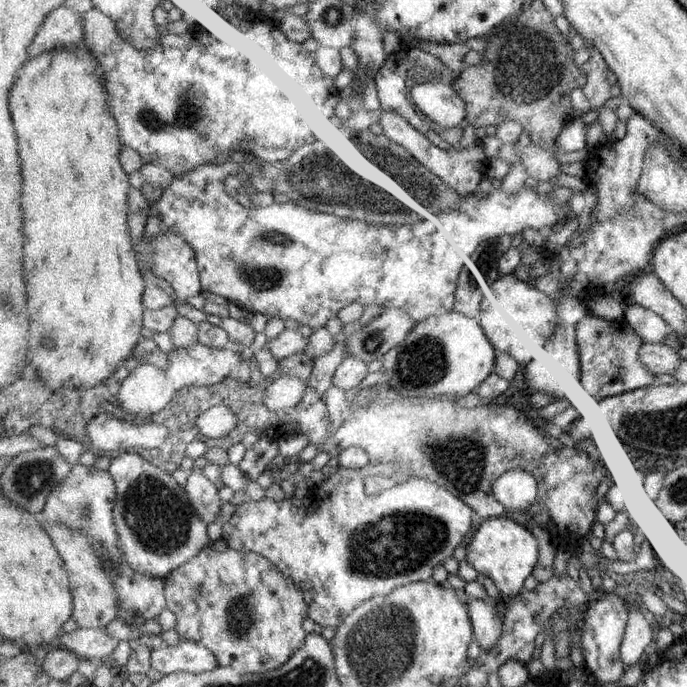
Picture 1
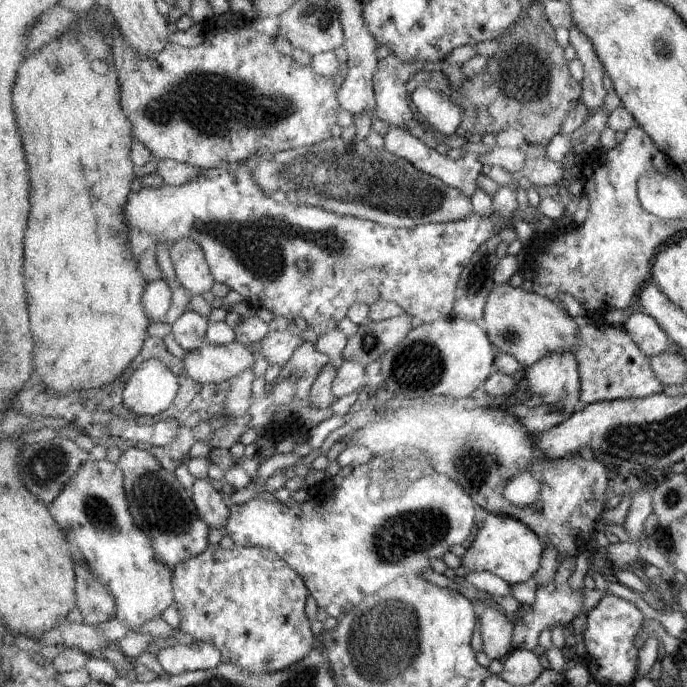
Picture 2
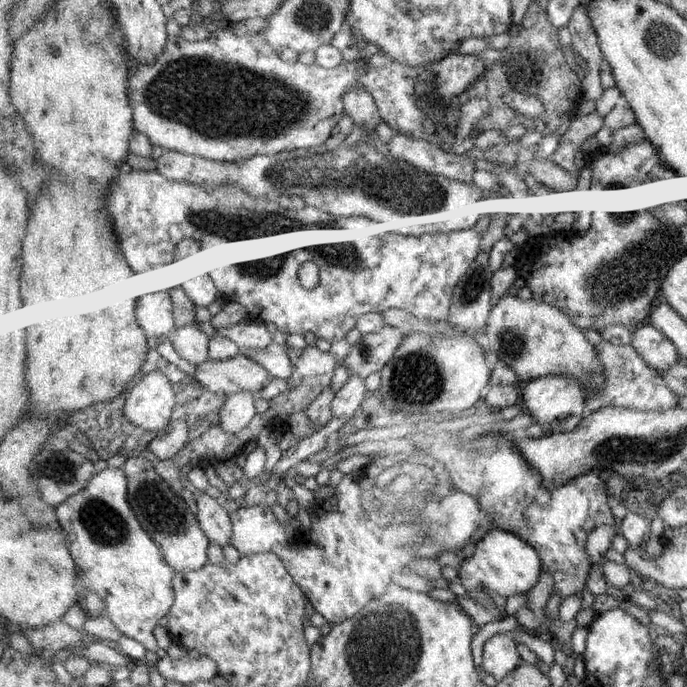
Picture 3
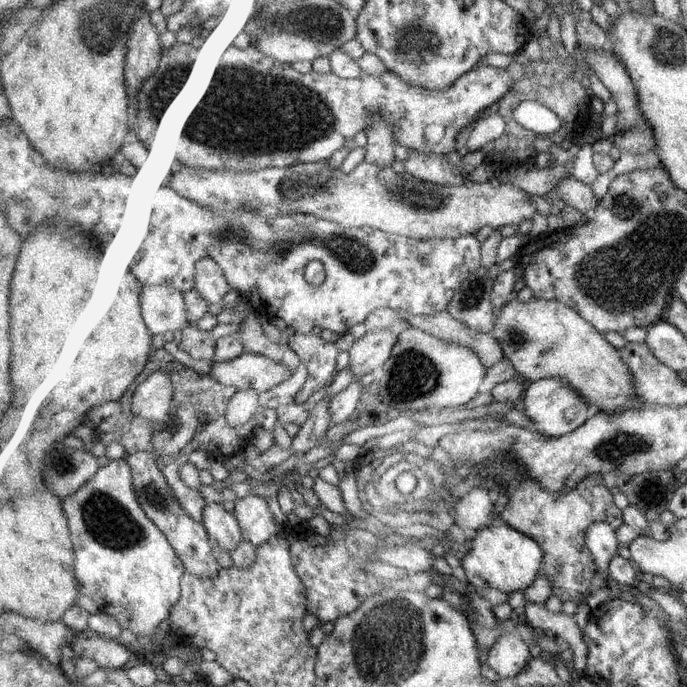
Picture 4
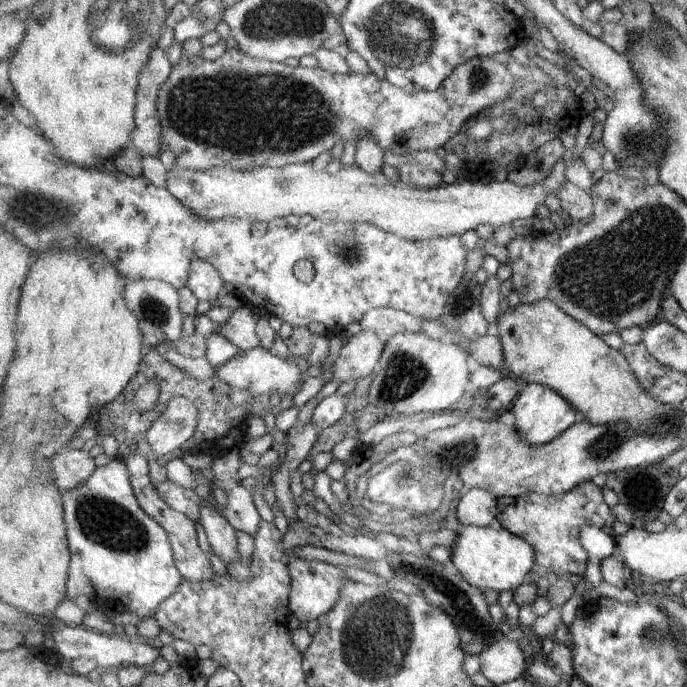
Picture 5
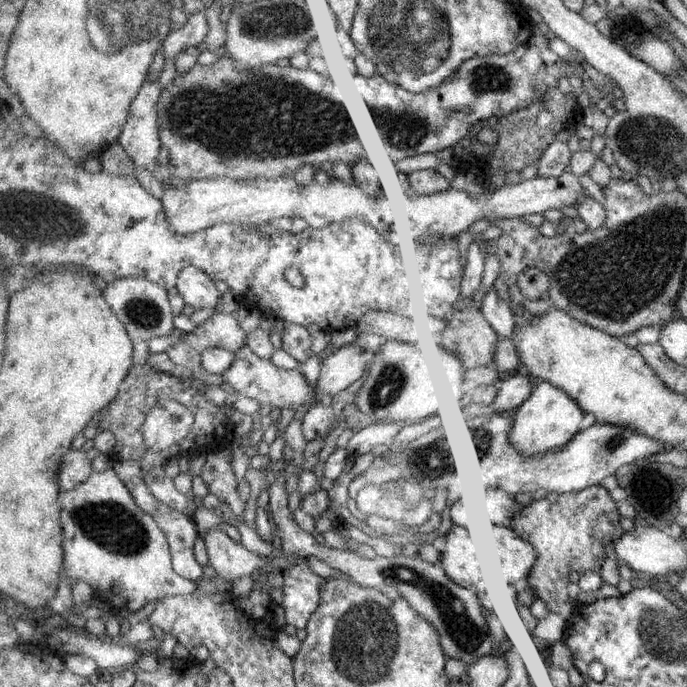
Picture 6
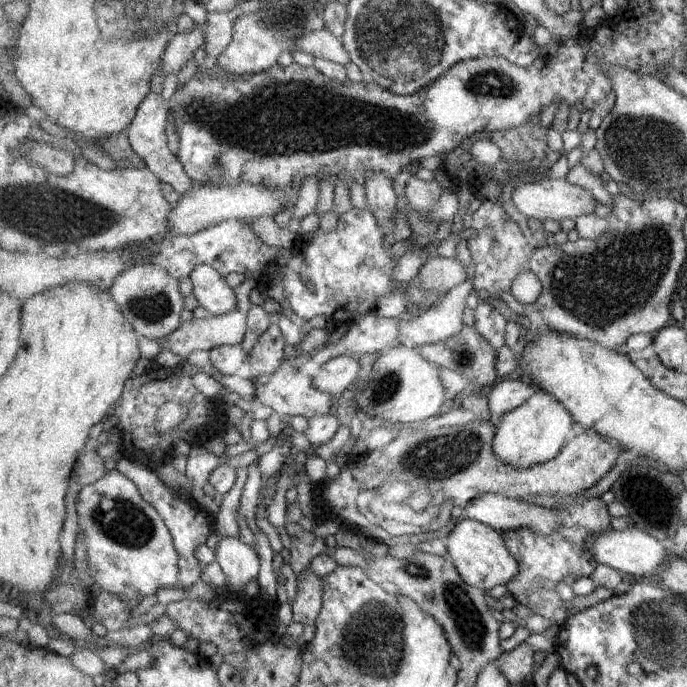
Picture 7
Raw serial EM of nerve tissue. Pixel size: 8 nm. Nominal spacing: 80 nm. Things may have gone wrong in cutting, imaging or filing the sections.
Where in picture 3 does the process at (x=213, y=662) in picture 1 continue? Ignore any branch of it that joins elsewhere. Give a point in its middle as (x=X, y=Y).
(x=177, y=666)

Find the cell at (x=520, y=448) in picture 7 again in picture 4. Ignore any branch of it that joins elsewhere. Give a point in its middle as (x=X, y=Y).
(x=557, y=410)

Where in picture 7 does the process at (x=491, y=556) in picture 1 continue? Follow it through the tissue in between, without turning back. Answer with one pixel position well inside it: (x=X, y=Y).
(x=479, y=553)

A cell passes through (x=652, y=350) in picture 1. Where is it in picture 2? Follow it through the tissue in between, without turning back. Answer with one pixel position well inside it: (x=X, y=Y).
(x=675, y=370)

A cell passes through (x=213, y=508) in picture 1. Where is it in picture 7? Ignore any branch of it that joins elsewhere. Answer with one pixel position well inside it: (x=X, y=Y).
(x=241, y=563)

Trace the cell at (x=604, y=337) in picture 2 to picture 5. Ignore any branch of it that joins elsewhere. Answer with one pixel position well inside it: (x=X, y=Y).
(x=666, y=385)

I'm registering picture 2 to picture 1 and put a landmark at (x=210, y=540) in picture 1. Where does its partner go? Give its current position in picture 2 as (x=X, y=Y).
(x=216, y=535)

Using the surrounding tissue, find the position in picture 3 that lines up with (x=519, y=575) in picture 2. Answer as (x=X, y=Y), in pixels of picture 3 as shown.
(x=521, y=586)

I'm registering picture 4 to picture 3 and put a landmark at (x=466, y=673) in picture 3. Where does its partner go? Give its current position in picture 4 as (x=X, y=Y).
(x=474, y=667)

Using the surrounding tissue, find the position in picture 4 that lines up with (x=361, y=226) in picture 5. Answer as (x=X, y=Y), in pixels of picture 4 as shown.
(x=369, y=229)

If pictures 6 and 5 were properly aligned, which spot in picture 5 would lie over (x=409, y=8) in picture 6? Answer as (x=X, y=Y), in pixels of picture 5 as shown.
(x=400, y=11)

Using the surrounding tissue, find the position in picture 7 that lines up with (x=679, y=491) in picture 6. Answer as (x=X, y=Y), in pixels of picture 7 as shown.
(x=670, y=494)

